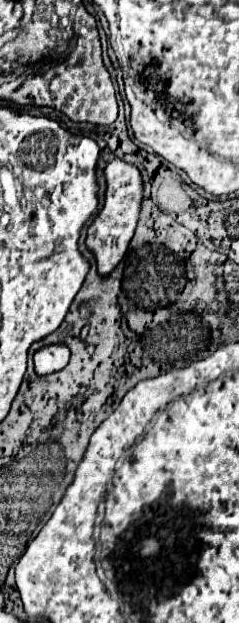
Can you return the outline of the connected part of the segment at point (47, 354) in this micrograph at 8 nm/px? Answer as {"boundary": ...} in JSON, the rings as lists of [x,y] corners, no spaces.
{"boundary":[[[63,344],[57,346],[47,346],[35,354],[35,372],[37,376],[49,376],[53,372],[59,372],[67,366],[69,362],[69,348]]]}

